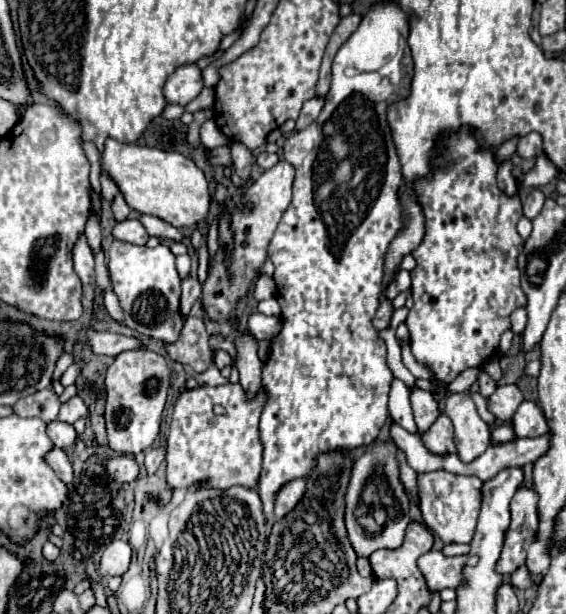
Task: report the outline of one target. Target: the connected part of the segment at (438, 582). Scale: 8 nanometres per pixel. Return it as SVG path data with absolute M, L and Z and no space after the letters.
M428 551L418 559L418 567L432 591L442 591L444 587L458 589L458 583L462 583L462 567L466 567L466 563L470 563L470 555L448 557L442 551Z

